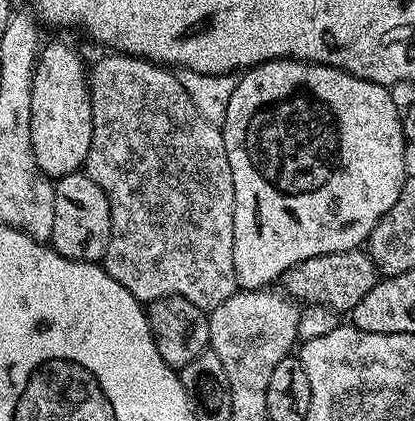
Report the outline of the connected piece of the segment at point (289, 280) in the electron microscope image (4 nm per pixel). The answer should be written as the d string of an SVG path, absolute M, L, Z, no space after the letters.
M359 249L308 257L308 261L300 261L295 267L289 267L280 283L286 294L299 304L349 313L356 305L360 305L360 300L376 286L379 278L380 272L372 257L365 250Z

